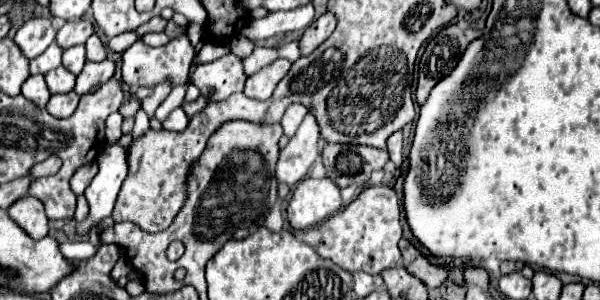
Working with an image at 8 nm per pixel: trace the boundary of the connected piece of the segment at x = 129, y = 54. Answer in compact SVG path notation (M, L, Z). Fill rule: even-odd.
M186 33L170 39L162 47L148 47L142 41L136 41L122 55L122 81L126 85L140 85L140 87L156 87L164 81L168 81L170 87L184 85L188 79L192 57L194 57L194 45L190 43Z

